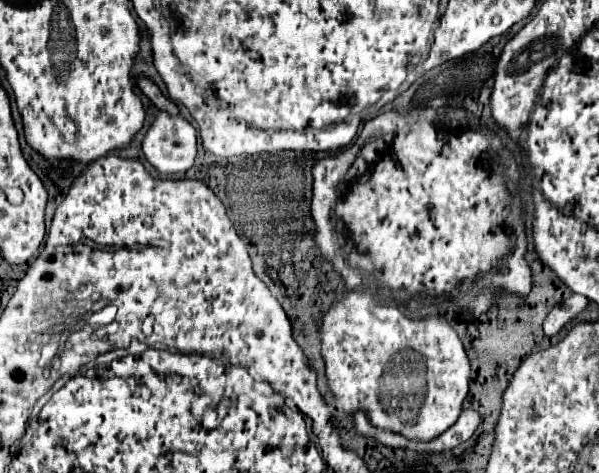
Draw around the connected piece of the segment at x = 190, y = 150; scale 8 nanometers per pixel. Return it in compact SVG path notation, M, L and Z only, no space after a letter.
M159 111L151 123L151 127L147 129L147 137L143 137L143 153L147 157L147 161L165 175L173 175L173 173L185 173L187 169L193 167L193 159L197 153L197 131L195 127L181 115L171 115L167 111Z

